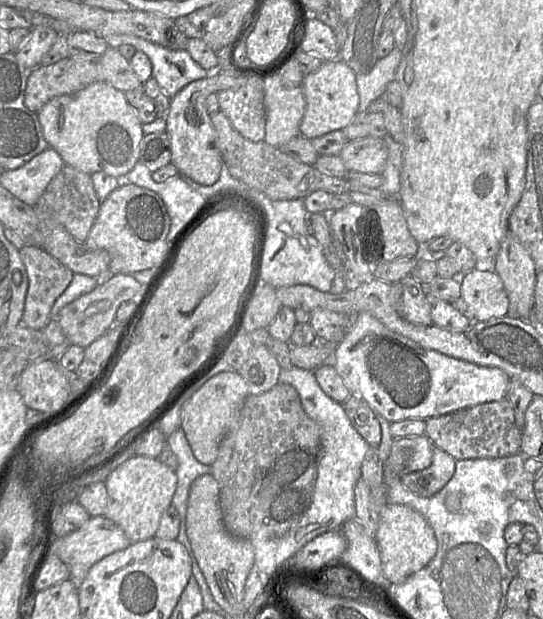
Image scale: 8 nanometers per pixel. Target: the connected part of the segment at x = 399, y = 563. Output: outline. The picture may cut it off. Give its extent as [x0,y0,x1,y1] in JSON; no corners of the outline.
[375,503,437,585]

